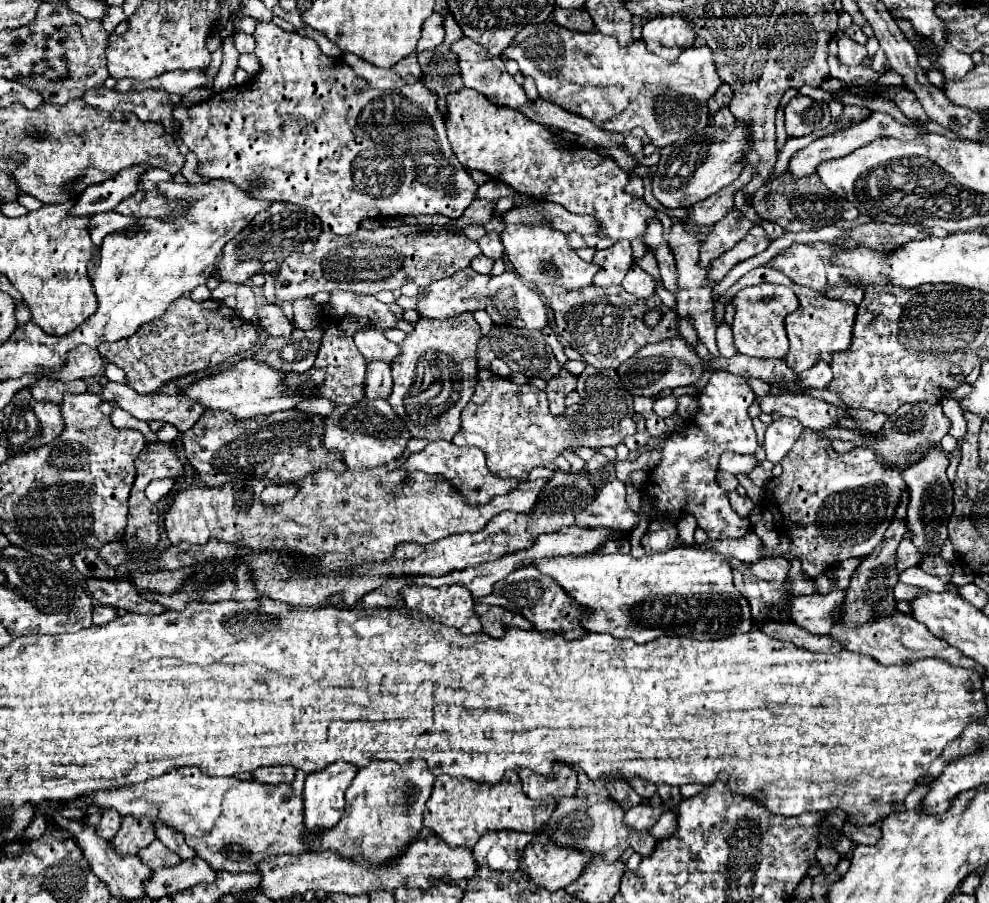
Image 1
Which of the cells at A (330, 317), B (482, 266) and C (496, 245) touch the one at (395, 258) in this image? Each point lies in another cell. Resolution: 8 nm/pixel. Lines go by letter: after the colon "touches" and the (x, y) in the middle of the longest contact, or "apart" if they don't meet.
A: touches (353, 292)
B: touches (474, 258)
C: touches (479, 247)

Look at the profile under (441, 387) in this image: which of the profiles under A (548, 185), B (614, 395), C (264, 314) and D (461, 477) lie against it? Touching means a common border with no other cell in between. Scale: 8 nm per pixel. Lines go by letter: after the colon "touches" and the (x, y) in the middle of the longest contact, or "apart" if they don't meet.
A: apart
B: touches (466, 404)
C: apart
D: touches (441, 439)

